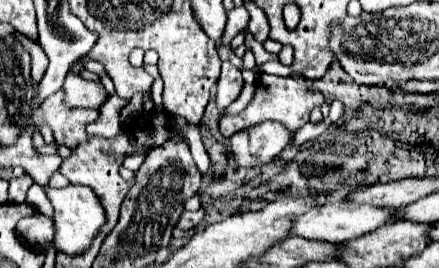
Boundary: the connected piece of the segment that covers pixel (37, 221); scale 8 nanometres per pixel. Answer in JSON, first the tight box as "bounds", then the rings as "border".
{"bounds":[18,212,54,248],"border":[[[34,212],[34,214],[26,216],[24,220],[20,220],[18,232],[22,234],[22,238],[26,242],[30,242],[32,246],[40,246],[40,248],[46,248],[46,242],[54,238],[52,220],[40,212]]]}

